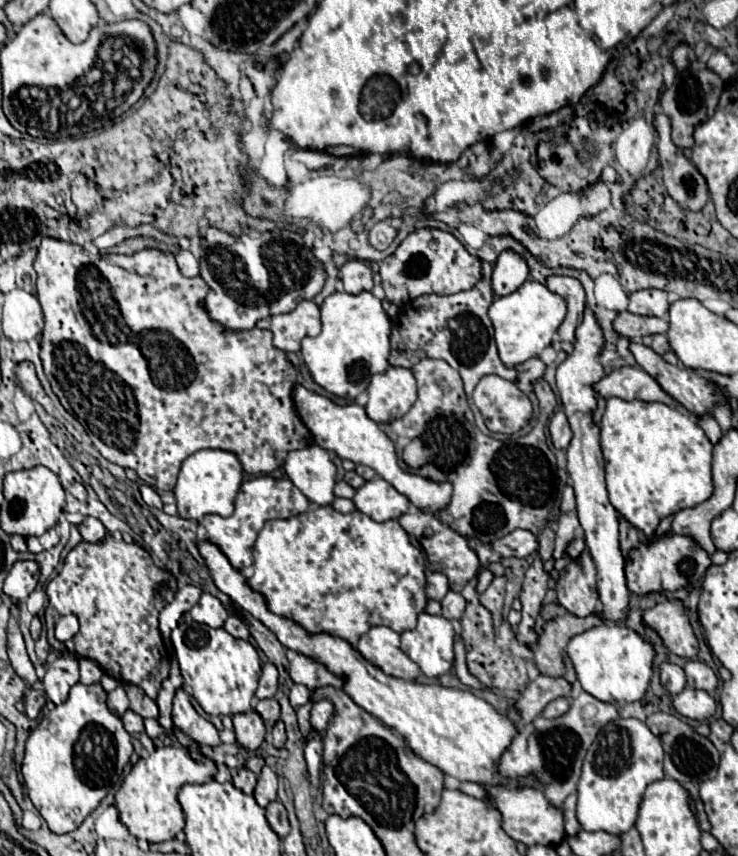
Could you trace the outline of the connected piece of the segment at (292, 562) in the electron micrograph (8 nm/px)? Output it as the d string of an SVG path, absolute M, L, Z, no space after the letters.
M312 507L290 519L266 521L254 547L254 575L250 587L262 593L272 613L294 619L310 633L332 633L356 645L370 627L386 625L396 633L414 629L418 615L426 609L424 555L410 543L398 521L376 523L360 511L340 513L334 507Z

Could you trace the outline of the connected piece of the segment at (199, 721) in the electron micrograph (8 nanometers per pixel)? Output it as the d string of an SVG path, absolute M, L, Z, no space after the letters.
M184 689L176 691L176 695L174 695L172 721L190 739L194 739L194 741L198 741L202 745L216 747L220 743L220 737L218 737L216 727L210 721L206 721L202 715L196 713L196 709L192 707L190 697L188 697L188 693Z

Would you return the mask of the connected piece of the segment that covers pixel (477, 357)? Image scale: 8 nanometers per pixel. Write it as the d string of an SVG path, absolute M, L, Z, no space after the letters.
M482 263L482 279L468 291L460 291L456 295L422 295L410 305L400 311L398 315L398 325L400 325L400 349L406 351L408 357L434 357L434 359L444 359L454 367L462 381L464 381L464 391L468 401L472 403L472 389L484 375L500 375L510 379L512 383L518 385L534 403L536 407L536 395L532 391L534 385L534 375L530 371L518 371L518 369L506 369L502 367L502 361L496 351L494 337L490 335L492 323L486 317L488 315L488 305L494 301L494 291L492 291L492 263Z

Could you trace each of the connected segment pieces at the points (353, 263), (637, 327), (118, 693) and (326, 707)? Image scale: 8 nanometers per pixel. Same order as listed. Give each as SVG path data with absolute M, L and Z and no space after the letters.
M348 259L340 267L340 279L346 293L360 293L372 289L372 269L360 259Z
M622 311L622 313L618 313L618 317L614 321L614 329L628 339L640 339L644 335L654 335L654 333L664 335L668 331L668 319L642 317L642 315L634 315L630 311Z
M116 687L114 691L108 693L108 709L118 717L122 717L126 713L128 697L126 697L126 691L122 687Z
M328 699L315 702L310 711L310 725L318 731L324 731L330 717L332 717L332 711L334 711L334 705Z

